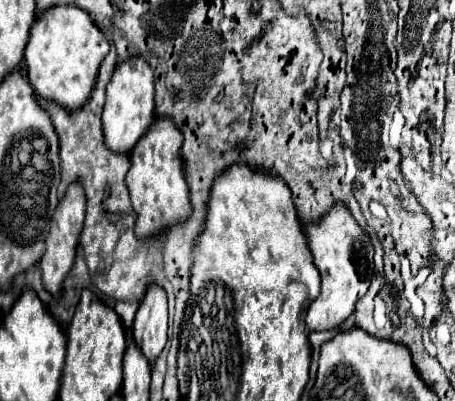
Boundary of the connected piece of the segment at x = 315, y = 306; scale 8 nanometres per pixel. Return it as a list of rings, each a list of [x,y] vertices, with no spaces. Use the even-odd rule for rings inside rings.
[[[336,205],[322,217],[320,223],[306,227],[308,243],[314,255],[314,265],[322,275],[322,291],[310,303],[306,325],[310,331],[324,331],[342,325],[354,311],[356,301],[368,291],[374,273],[374,247],[368,233],[354,221],[344,205]]]

